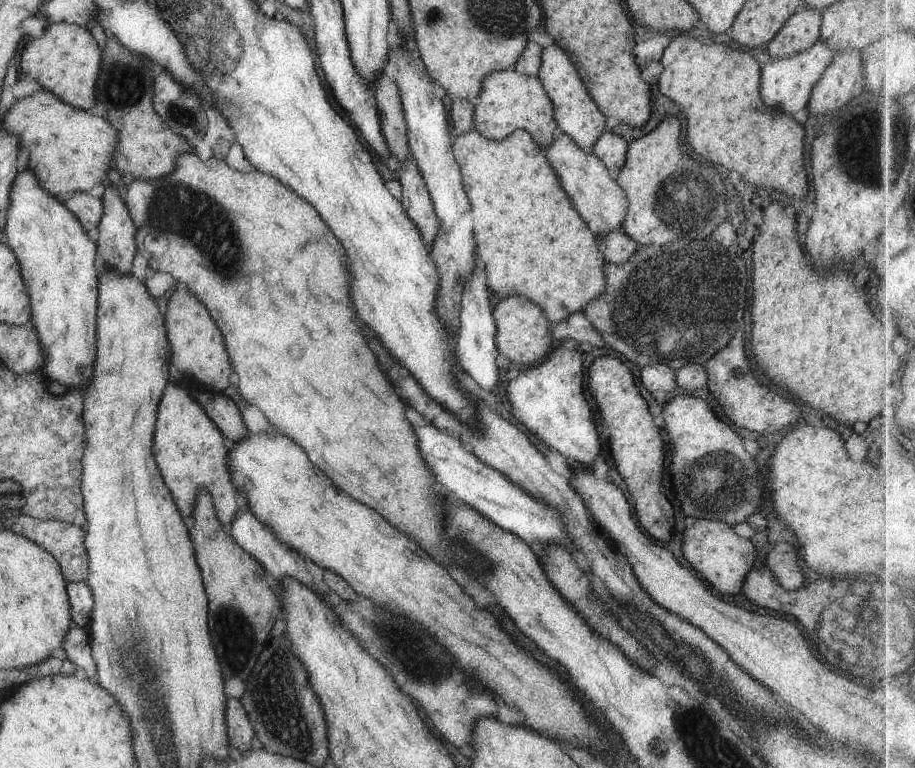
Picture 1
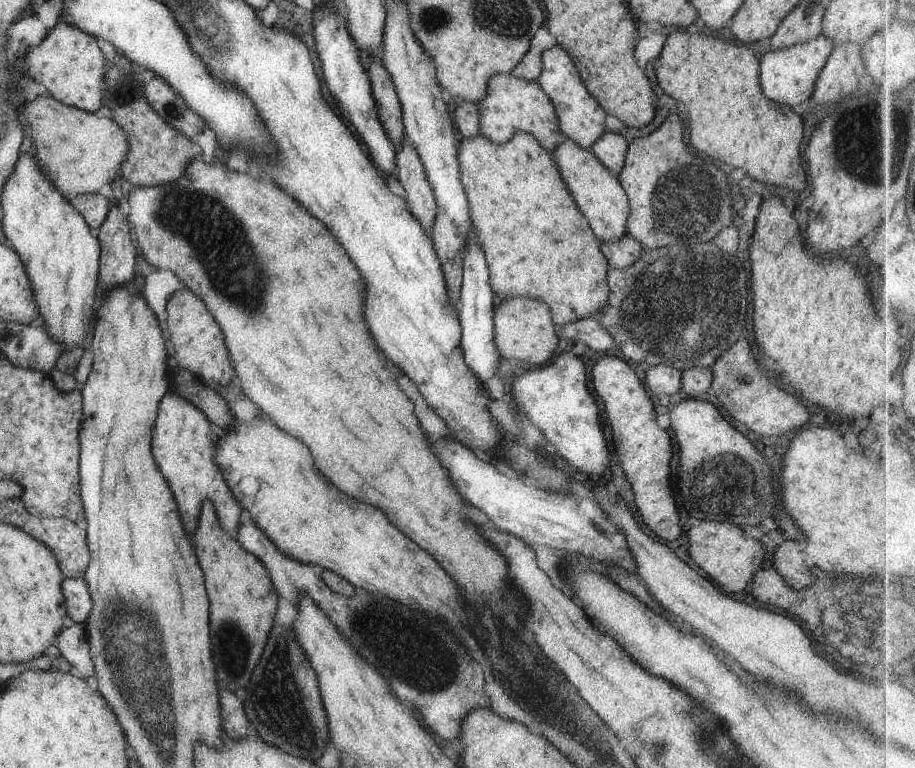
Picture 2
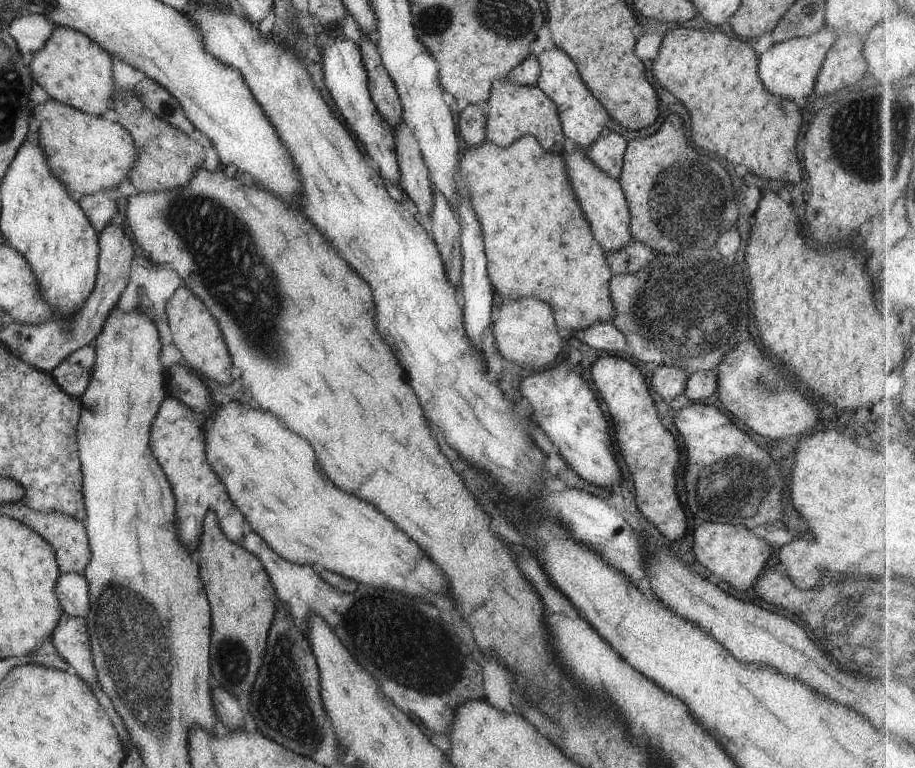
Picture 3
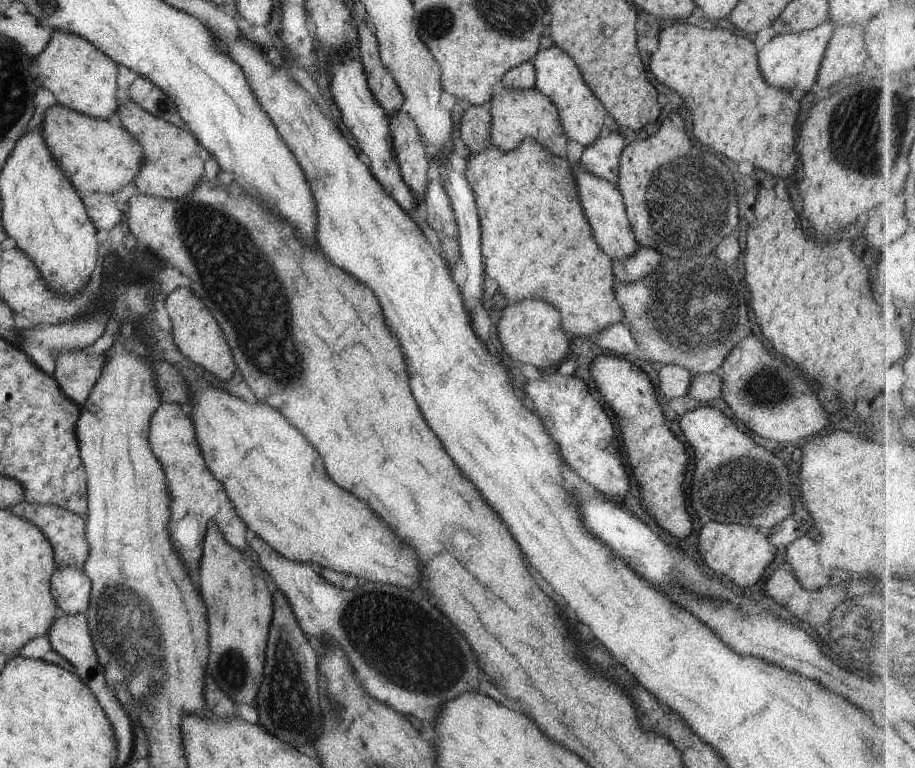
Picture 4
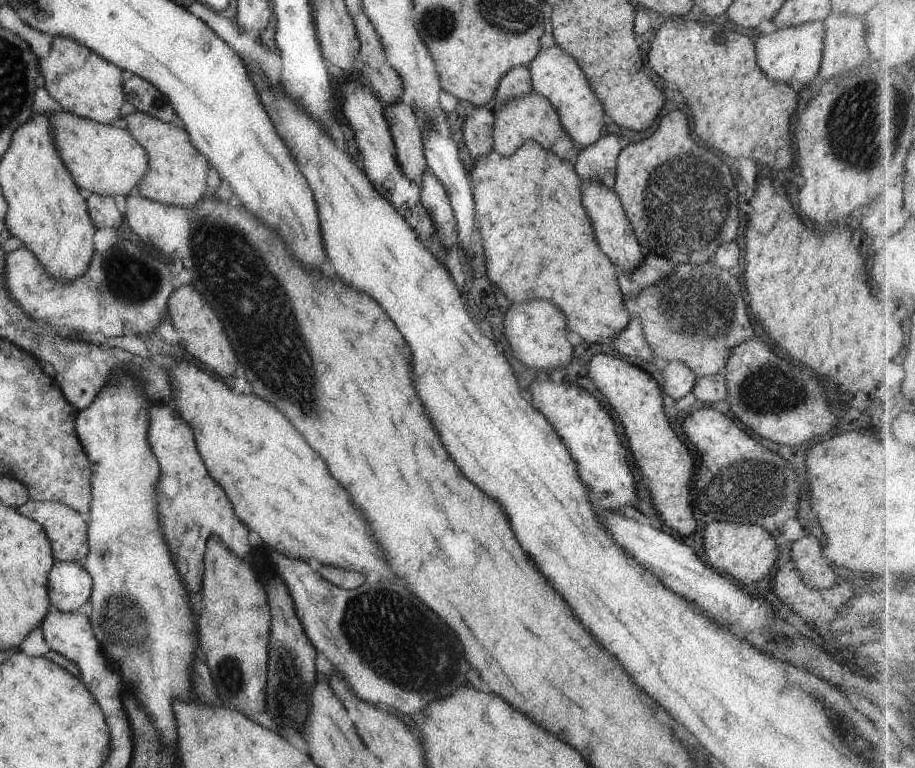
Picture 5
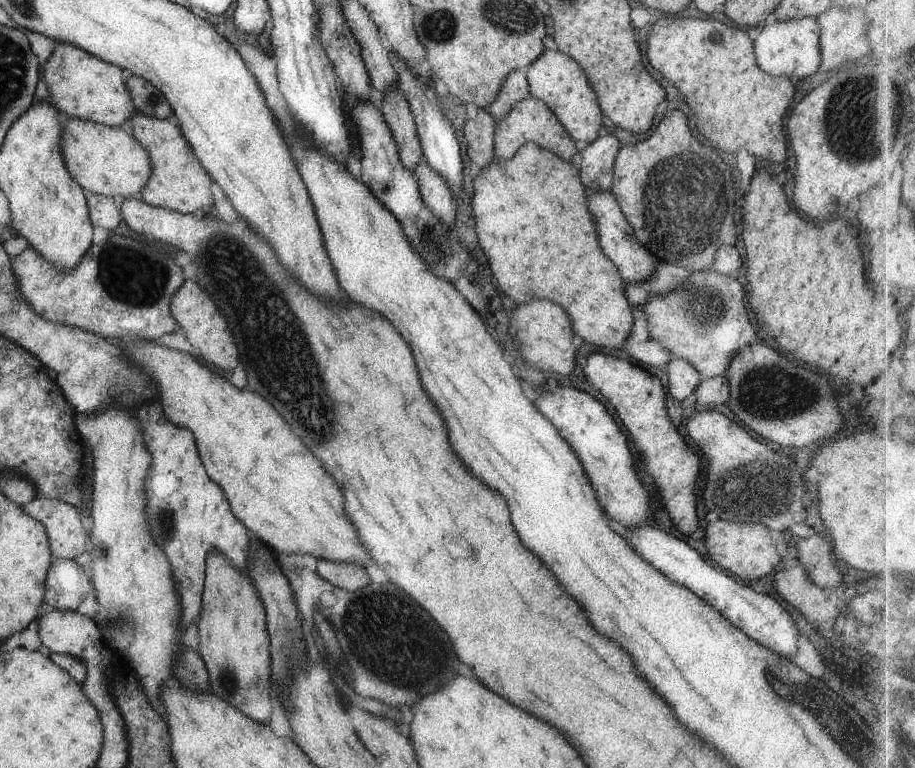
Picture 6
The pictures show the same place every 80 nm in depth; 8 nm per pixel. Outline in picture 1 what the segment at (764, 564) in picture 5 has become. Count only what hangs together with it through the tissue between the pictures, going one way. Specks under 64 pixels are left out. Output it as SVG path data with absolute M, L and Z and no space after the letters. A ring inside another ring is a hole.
M696 520L694 526L684 530L682 554L698 576L718 594L736 596L742 590L746 574L754 568L756 550L750 539L735 534L733 527L712 520Z

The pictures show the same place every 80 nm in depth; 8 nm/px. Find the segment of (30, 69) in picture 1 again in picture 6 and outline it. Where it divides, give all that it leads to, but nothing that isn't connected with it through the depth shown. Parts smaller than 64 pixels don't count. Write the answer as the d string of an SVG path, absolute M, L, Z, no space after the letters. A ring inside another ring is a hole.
M57 42L54 52L44 64L42 81L52 102L67 118L120 128L136 112L126 84L127 75L117 65L103 62L72 44Z

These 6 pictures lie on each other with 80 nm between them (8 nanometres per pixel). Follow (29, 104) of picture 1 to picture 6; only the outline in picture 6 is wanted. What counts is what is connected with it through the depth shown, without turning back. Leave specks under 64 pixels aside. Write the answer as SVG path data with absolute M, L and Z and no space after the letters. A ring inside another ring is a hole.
M66 117L62 132L62 155L66 167L75 182L86 193L104 197L132 197L142 192L151 172L152 164L148 152L124 127L114 128L81 119Z

